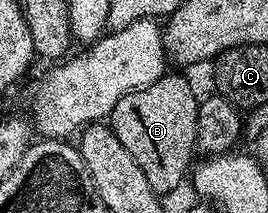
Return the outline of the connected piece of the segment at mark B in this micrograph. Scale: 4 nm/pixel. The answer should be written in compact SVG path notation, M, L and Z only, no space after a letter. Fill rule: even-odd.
M168 73L163 75L153 85L142 87L136 91L125 93L121 101L111 110L109 116L109 126L115 131L118 141L129 151L137 165L141 167L141 172L145 173L145 178L153 191L165 197L170 191L175 191L179 187L179 182L186 180L189 175L189 168L192 166L193 158L191 154L196 154L195 137L197 135L197 113L199 112L200 100L195 99L195 91L191 88L191 83L183 75Z

